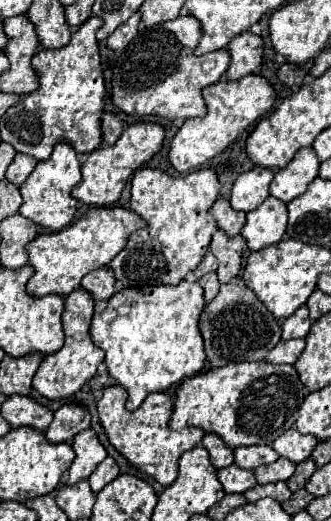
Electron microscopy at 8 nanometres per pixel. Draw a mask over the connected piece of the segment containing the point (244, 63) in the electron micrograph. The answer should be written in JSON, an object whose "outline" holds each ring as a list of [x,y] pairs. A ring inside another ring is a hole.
{"outline":[[[243,32],[229,42],[227,52],[231,54],[231,64],[229,64],[223,78],[225,80],[237,80],[237,78],[253,74],[253,70],[261,64],[263,40],[257,34]]]}

